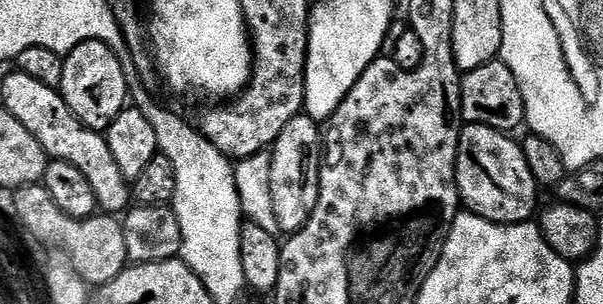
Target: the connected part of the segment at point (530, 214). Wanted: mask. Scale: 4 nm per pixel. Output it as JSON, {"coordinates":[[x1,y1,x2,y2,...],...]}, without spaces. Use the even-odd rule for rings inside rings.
{"coordinates":[[475,123,465,124,458,138,458,156,456,157,456,181,458,182,458,193,460,203,463,208,471,215,479,215,481,219,487,219,493,223,524,223,535,218,534,206,538,203,540,188,538,182,532,177,532,169,528,169,528,161,524,161,524,153,517,142,513,143,511,136,505,131,497,131,488,125,476,125]]}

